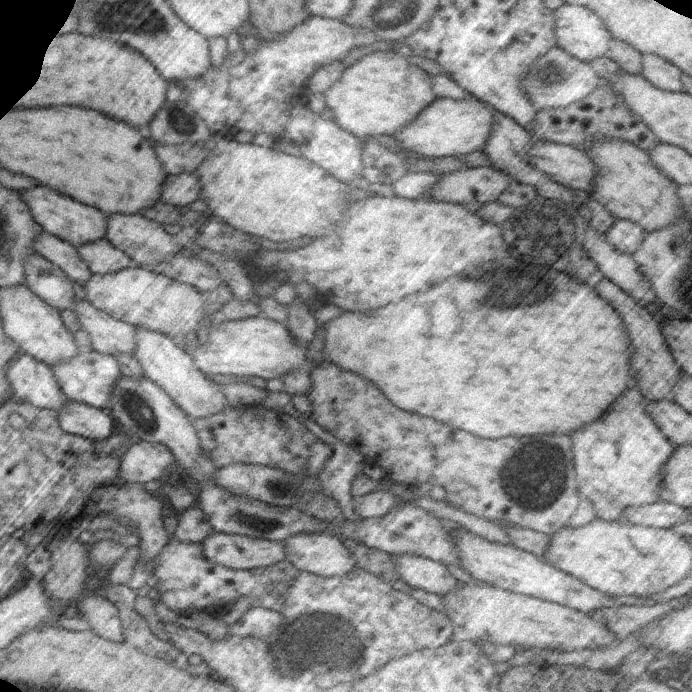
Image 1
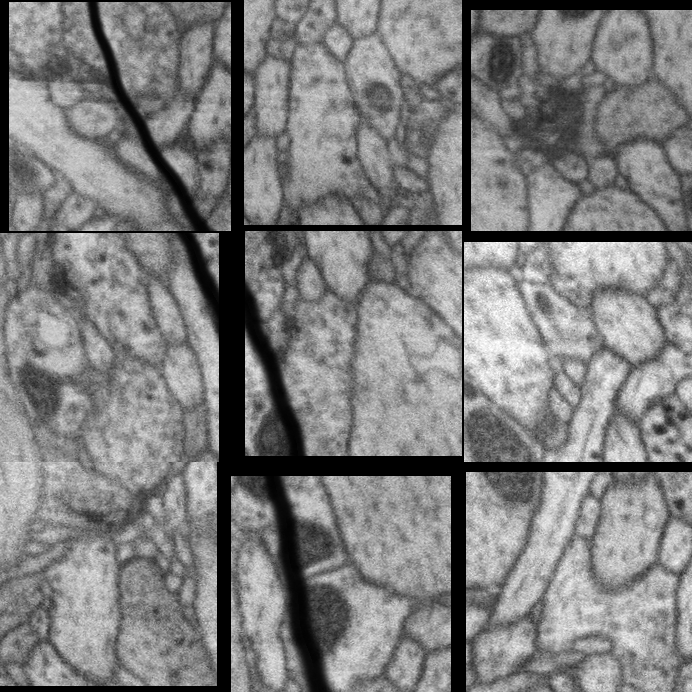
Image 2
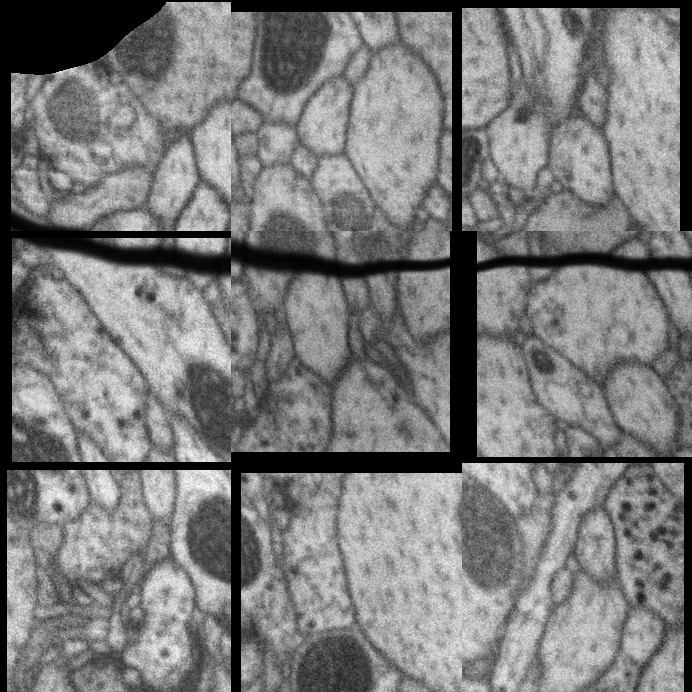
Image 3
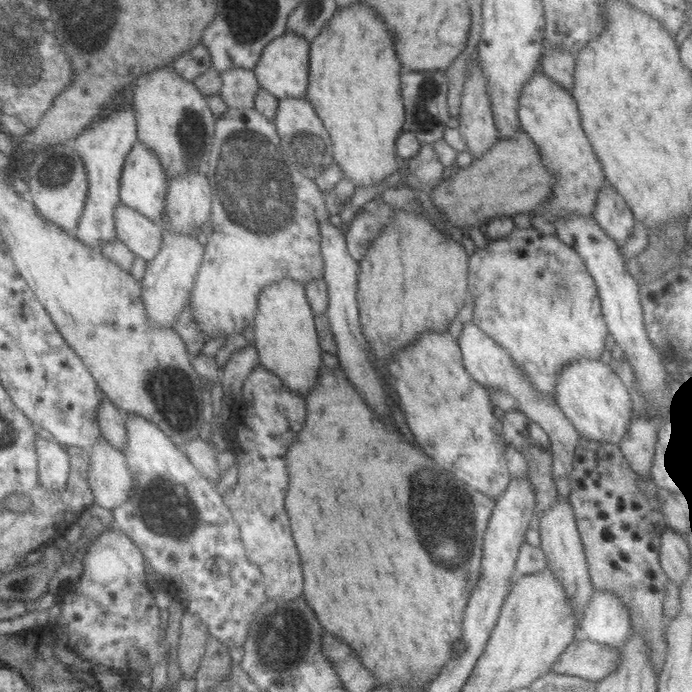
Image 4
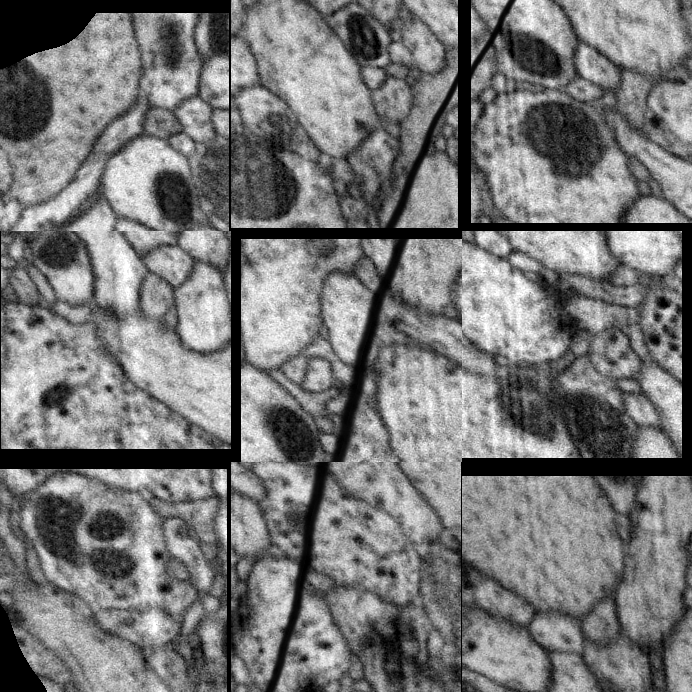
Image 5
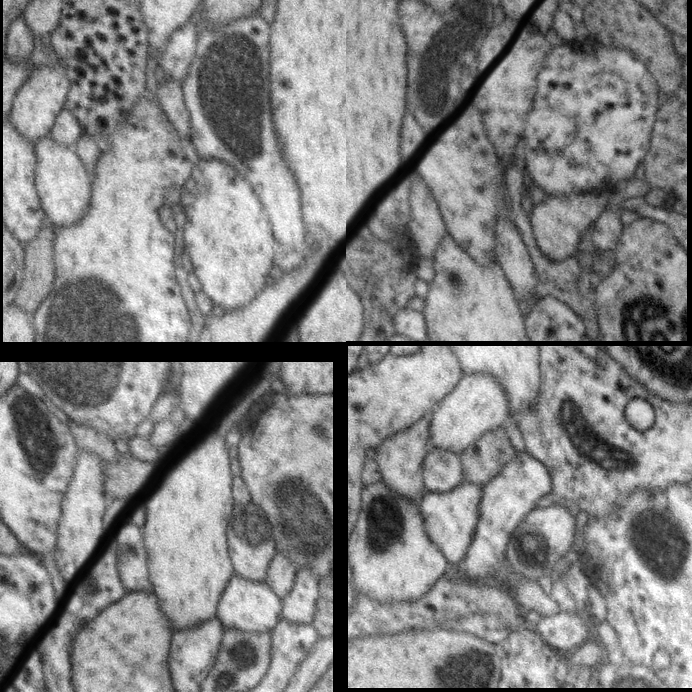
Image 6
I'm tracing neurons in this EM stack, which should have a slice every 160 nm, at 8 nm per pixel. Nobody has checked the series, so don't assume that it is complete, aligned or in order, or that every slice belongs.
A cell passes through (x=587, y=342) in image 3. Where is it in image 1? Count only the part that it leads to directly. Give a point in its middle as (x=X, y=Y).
(x=382, y=93)

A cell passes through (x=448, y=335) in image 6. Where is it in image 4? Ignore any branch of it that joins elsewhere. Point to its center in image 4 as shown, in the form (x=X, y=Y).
(x=144, y=370)

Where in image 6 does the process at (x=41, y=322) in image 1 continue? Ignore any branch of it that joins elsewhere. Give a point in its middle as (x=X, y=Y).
(x=395, y=559)

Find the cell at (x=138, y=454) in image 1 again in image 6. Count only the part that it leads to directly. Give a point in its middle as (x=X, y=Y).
(x=443, y=471)

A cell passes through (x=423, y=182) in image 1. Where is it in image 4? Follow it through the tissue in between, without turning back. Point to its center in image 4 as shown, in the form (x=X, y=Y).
(x=484, y=361)

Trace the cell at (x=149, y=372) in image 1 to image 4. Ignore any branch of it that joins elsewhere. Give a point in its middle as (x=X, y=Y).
(x=169, y=277)

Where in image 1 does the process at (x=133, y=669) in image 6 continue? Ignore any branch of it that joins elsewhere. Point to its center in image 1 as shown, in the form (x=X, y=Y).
(x=80, y=71)

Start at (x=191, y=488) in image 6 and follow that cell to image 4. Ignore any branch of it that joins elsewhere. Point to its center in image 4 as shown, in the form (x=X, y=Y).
(x=353, y=82)

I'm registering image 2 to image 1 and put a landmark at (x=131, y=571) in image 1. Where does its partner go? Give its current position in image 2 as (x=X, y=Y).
(x=99, y=187)

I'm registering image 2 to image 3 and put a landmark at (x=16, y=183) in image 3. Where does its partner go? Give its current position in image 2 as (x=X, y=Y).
(x=49, y=82)

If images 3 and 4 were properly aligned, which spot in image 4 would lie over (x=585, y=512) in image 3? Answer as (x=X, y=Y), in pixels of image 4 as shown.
(x=548, y=478)

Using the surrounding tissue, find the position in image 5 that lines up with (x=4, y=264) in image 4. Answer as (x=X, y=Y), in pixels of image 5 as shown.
(x=47, y=339)

